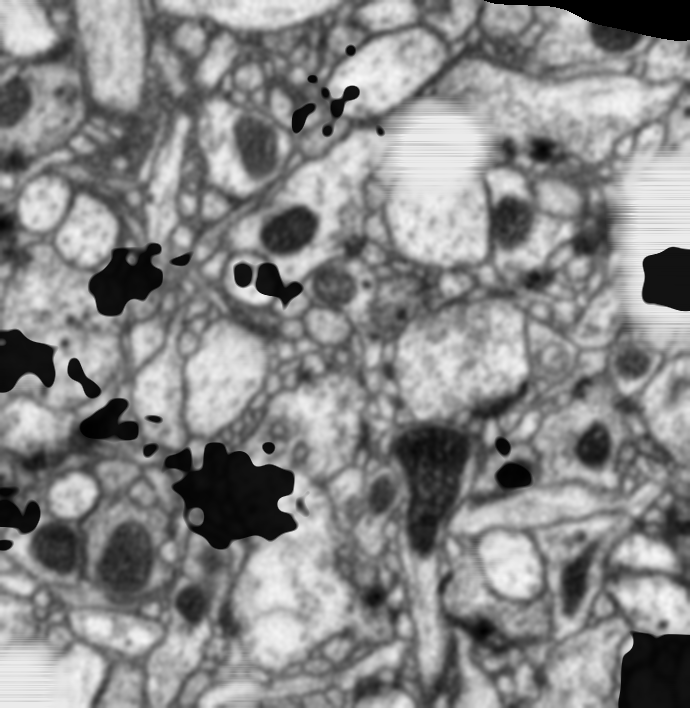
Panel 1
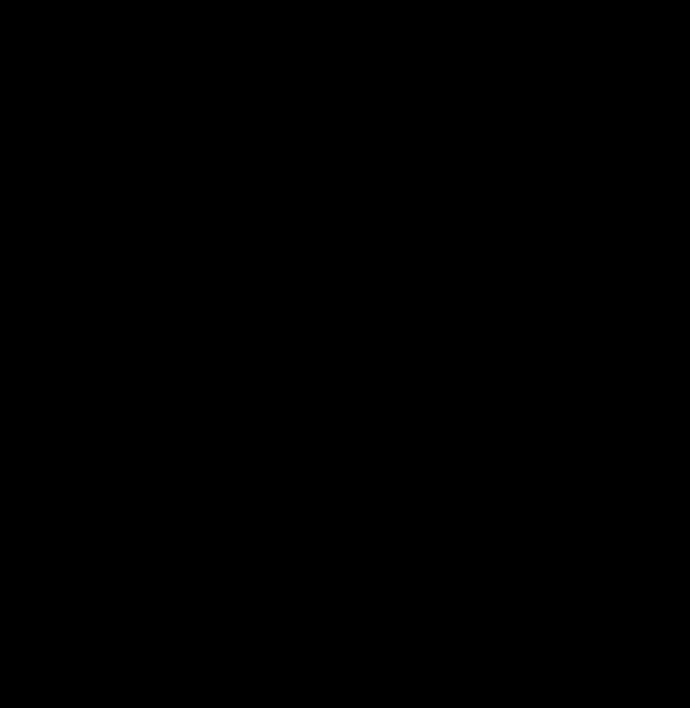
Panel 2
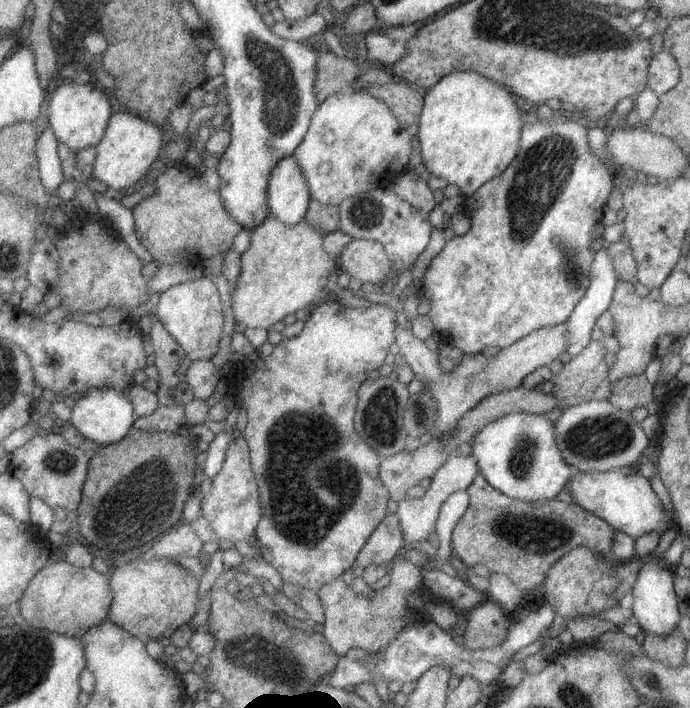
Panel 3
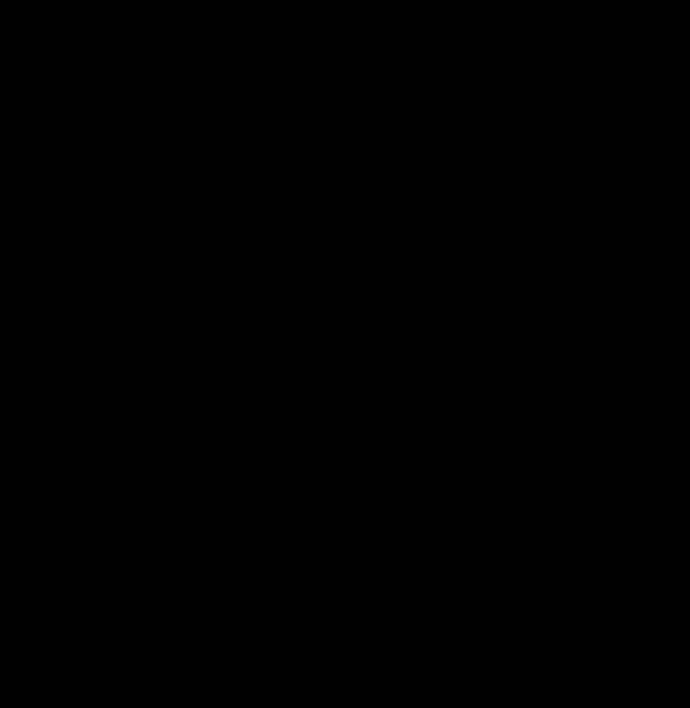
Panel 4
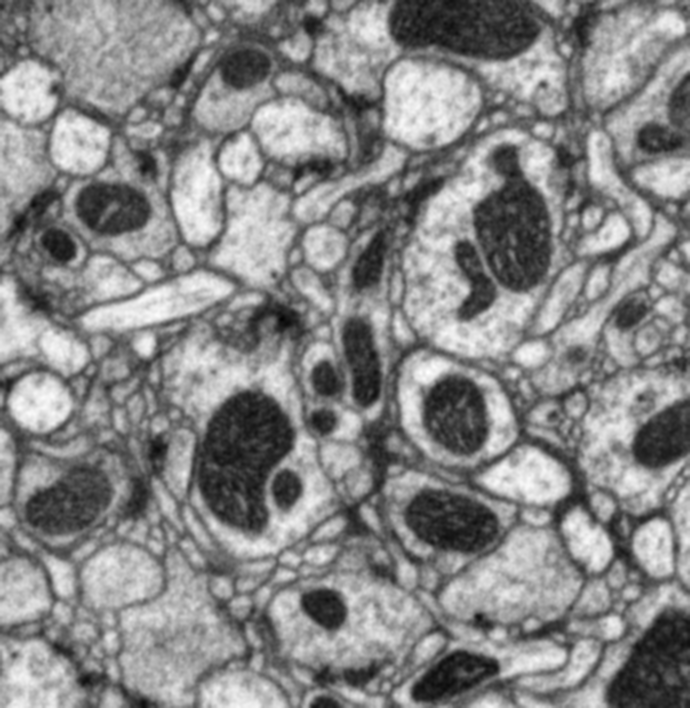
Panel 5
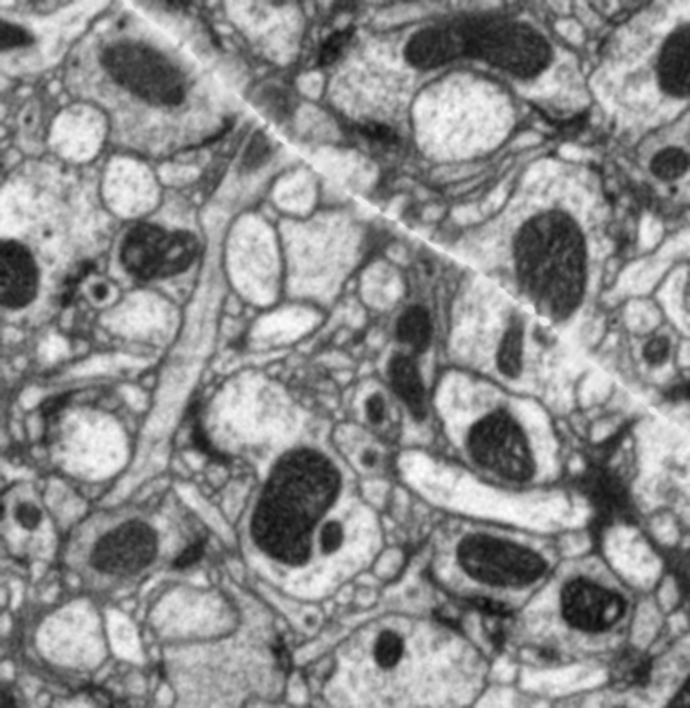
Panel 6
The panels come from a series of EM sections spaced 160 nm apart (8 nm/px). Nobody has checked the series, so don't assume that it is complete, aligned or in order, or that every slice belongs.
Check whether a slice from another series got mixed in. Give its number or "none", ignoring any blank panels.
none

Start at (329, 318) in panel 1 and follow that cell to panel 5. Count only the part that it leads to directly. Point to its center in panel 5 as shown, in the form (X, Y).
(325, 247)

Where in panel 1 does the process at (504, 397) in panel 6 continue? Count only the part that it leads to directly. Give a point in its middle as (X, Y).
(510, 559)

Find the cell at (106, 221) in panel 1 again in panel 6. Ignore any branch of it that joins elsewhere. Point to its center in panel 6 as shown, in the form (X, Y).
(129, 188)

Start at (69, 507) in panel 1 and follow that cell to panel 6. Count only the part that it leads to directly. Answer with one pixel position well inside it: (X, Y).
(88, 444)

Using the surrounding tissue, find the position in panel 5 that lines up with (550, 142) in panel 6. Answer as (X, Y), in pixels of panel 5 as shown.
(524, 119)

